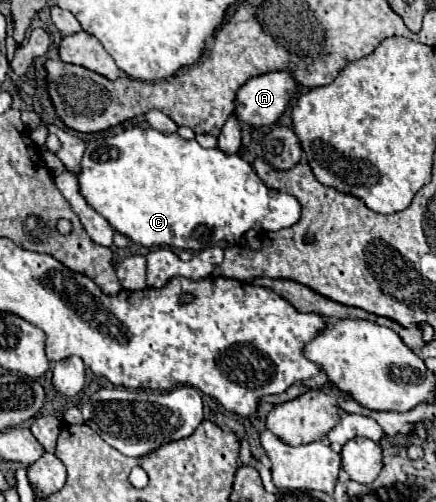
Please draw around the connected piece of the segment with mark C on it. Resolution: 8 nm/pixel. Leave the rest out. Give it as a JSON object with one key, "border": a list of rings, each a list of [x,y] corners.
{"border":[[[130,128],[116,136],[88,142],[78,180],[86,202],[102,214],[114,230],[146,248],[170,246],[198,252],[216,244],[238,244],[240,236],[252,228],[256,232],[290,228],[300,218],[300,202],[292,194],[270,190],[240,154],[226,154],[220,148],[206,150],[196,140],[162,134],[154,128]]]}

